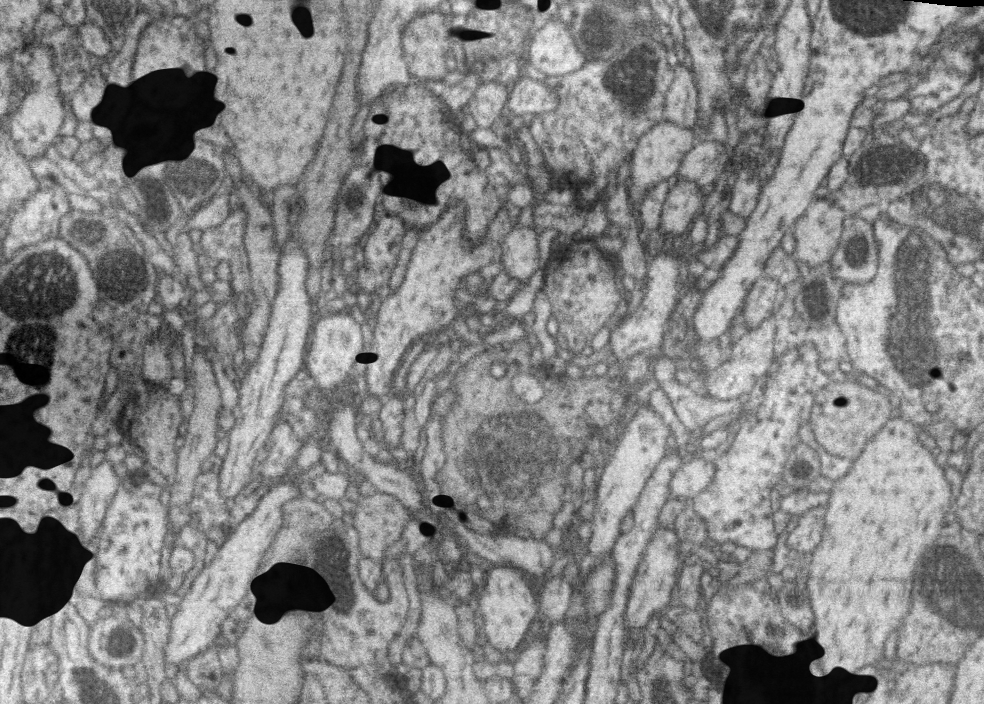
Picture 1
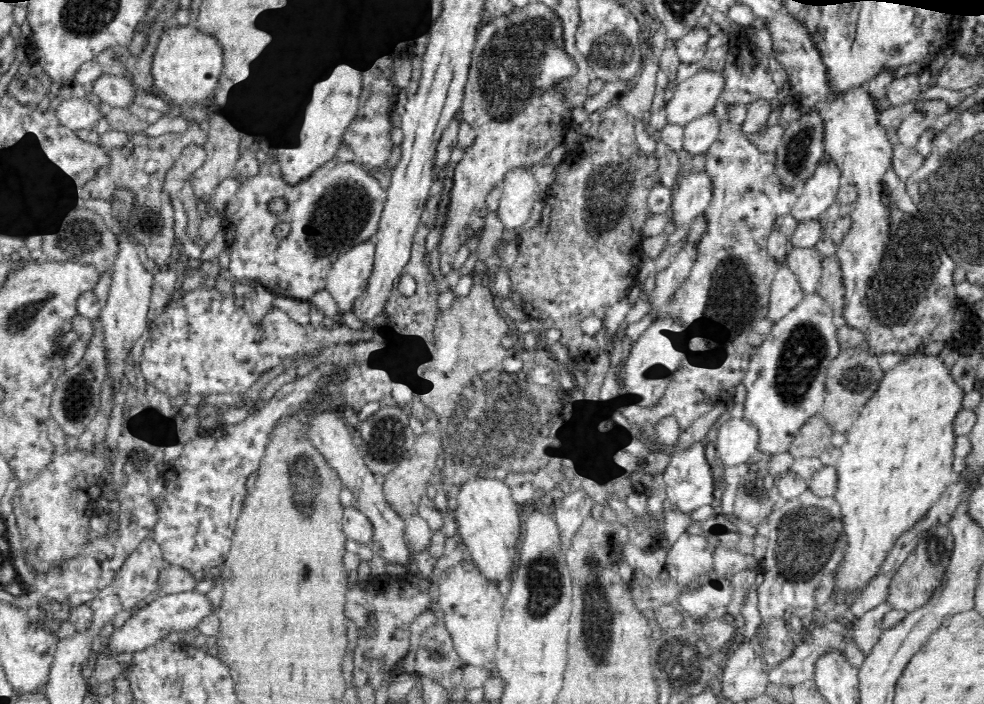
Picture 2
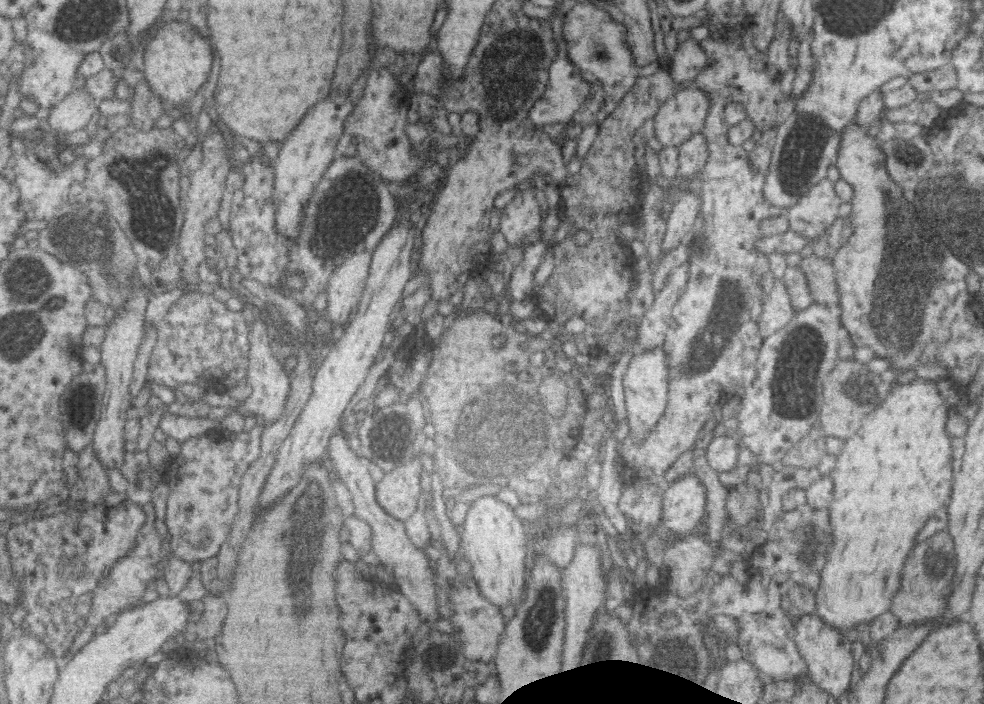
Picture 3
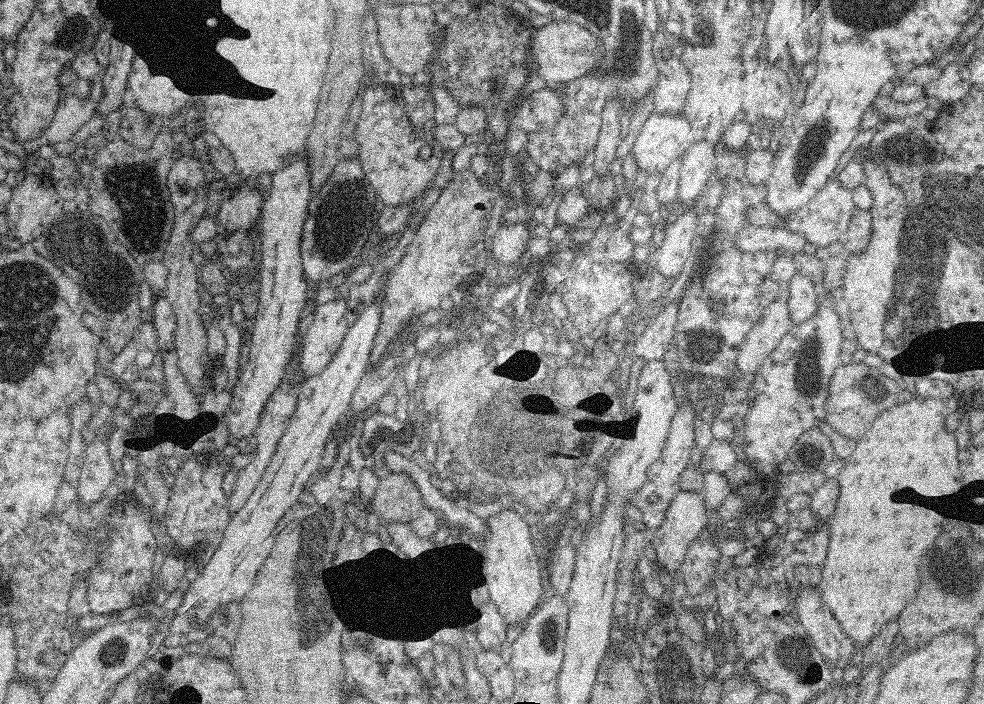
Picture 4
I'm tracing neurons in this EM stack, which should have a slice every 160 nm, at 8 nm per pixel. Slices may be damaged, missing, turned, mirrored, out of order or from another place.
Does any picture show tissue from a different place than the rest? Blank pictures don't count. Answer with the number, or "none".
none

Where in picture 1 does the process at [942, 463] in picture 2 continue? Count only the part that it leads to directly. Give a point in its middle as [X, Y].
[882, 517]

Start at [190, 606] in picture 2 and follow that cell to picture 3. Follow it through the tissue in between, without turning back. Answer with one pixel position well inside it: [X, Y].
[139, 632]

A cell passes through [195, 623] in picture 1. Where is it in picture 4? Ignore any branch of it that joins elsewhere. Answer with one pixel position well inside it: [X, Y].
[323, 402]

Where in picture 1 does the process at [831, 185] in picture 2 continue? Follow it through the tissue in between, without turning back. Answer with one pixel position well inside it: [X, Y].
[818, 232]

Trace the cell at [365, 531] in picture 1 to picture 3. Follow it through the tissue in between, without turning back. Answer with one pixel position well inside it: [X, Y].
[398, 492]

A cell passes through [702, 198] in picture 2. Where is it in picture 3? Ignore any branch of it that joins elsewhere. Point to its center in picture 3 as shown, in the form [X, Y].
[680, 218]

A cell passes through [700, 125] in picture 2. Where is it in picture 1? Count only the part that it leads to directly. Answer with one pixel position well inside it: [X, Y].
[684, 200]

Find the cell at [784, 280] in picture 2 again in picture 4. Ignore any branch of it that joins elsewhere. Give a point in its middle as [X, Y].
[775, 321]

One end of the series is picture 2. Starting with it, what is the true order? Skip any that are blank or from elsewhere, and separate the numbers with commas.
2, 3, 4, 1

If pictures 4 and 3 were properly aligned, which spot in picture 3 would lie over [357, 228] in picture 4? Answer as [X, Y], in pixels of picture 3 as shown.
[366, 219]

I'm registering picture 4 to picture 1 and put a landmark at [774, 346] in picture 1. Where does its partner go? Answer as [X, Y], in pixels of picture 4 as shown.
[783, 337]

